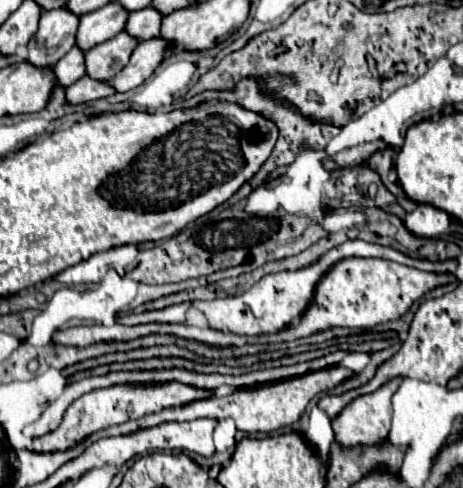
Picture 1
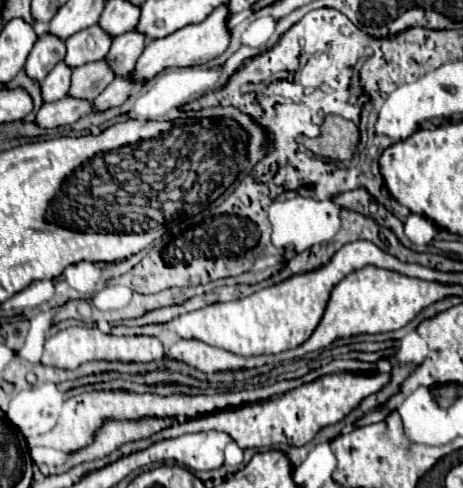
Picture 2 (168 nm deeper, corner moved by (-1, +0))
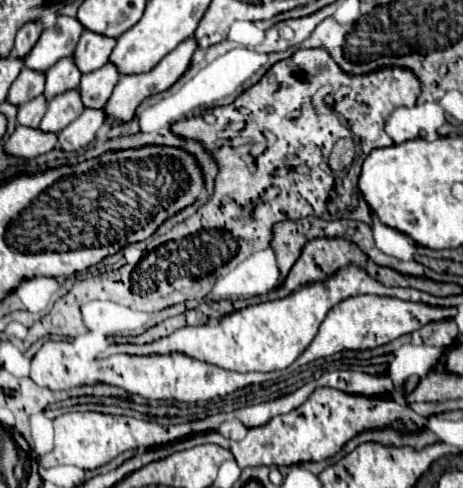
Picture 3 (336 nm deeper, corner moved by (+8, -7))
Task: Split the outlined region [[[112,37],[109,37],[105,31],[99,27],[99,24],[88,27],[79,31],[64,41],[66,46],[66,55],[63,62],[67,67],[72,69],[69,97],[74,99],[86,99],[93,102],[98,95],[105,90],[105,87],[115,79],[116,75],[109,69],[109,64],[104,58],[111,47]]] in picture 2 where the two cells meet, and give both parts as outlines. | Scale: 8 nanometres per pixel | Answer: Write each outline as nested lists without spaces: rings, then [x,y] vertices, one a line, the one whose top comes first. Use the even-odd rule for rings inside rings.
[[[99,24],[79,31],[64,41],[66,55],[63,62],[70,69],[82,67],[86,63],[104,60],[111,47],[112,37],[99,27]]]
[[[105,60],[76,67],[72,70],[68,96],[93,102],[115,77]]]

